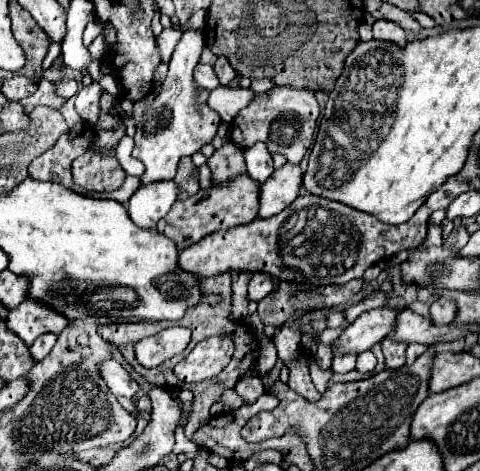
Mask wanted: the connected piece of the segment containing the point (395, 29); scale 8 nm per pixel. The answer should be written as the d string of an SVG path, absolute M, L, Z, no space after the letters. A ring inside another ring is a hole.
M375 20L373 24L373 38L379 38L379 40L391 40L391 42L397 42L397 44L405 44L407 40L407 34L403 28L399 28L395 22L389 22L389 20Z

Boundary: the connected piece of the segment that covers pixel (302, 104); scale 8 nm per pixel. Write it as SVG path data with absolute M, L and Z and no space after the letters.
M275 86L269 92L255 94L255 98L243 110L239 110L235 120L231 122L231 140L239 148L249 148L255 142L265 142L271 154L281 152L291 164L299 164L313 142L317 116L319 104L313 90Z

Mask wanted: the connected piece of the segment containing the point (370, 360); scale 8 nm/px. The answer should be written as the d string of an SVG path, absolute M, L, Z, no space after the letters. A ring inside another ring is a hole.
M363 352L363 354L361 354L361 358L357 358L357 370L359 370L359 372L373 370L373 368L375 368L375 364L377 364L377 360L375 360L373 352Z

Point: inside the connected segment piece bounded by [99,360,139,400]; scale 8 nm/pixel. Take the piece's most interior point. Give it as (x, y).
(116, 377)

